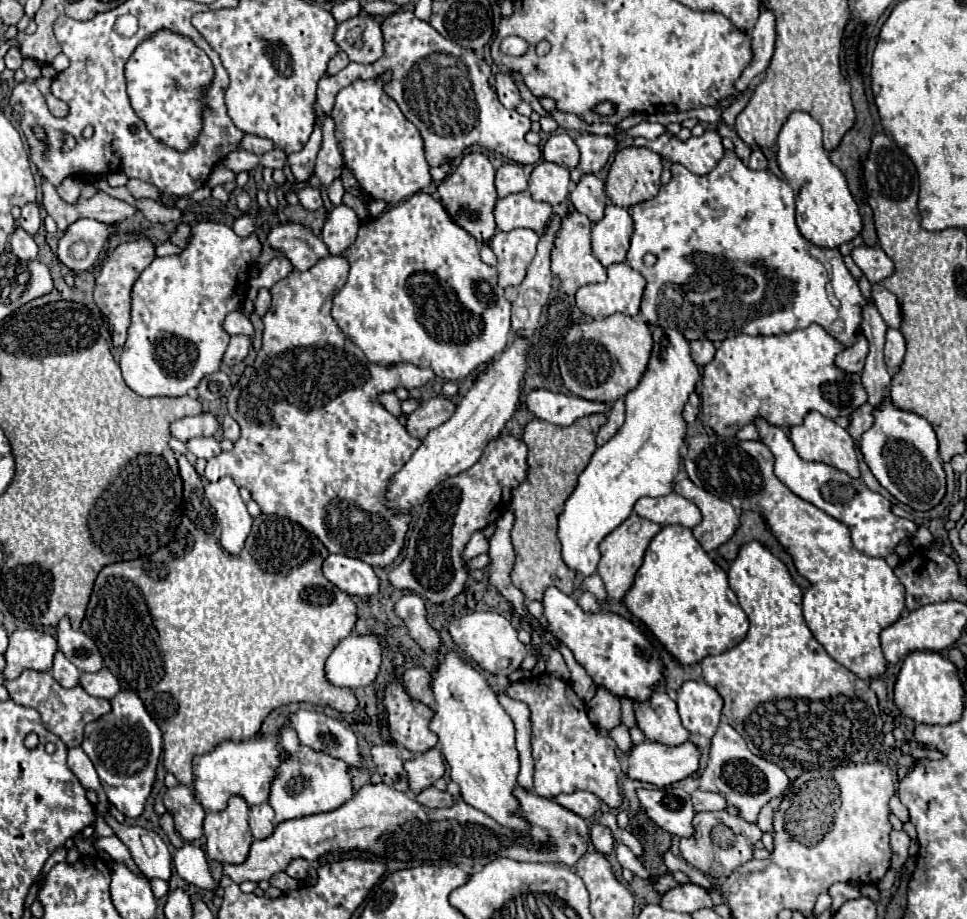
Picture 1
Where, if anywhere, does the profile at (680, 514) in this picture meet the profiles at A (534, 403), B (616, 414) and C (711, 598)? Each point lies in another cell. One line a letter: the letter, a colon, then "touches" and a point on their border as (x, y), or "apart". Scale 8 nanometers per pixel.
A: apart
B: apart
C: touches (679, 525)

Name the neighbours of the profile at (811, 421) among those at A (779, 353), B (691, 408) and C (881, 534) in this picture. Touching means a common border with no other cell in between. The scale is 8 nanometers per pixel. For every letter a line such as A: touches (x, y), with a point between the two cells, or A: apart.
A: touches (807, 413)
B: apart
C: touches (817, 460)

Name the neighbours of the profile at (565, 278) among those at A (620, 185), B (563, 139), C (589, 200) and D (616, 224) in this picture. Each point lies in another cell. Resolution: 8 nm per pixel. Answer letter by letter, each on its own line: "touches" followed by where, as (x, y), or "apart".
A: apart
B: apart
C: touches (583, 213)
D: touches (592, 251)

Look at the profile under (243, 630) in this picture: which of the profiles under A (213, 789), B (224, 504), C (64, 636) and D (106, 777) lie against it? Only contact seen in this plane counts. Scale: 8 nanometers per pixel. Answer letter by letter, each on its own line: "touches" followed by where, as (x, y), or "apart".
A: touches (213, 749)
B: touches (220, 525)
C: touches (95, 645)
D: touches (151, 719)

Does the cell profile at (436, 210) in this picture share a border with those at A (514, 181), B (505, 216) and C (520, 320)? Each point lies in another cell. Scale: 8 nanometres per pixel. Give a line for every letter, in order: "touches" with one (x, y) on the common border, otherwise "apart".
A: apart
B: apart
C: touches (510, 319)

